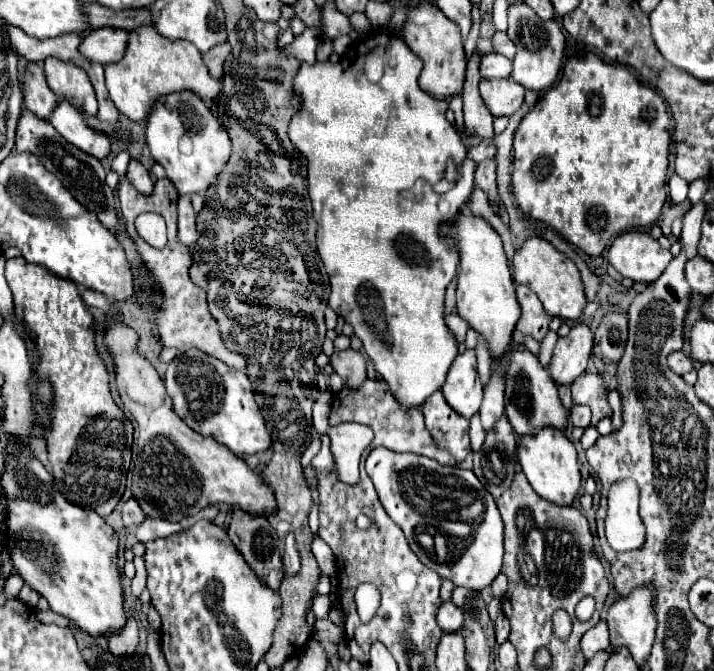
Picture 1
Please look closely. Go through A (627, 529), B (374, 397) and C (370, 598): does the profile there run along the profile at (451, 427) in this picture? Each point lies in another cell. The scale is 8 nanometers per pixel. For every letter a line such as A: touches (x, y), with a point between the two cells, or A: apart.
A: apart
B: touches (434, 440)
C: apart

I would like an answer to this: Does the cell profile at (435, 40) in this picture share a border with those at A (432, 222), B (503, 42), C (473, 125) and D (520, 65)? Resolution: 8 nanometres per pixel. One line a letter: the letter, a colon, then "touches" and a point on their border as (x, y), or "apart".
A: touches (420, 72)
B: apart
C: touches (464, 78)
D: apart

